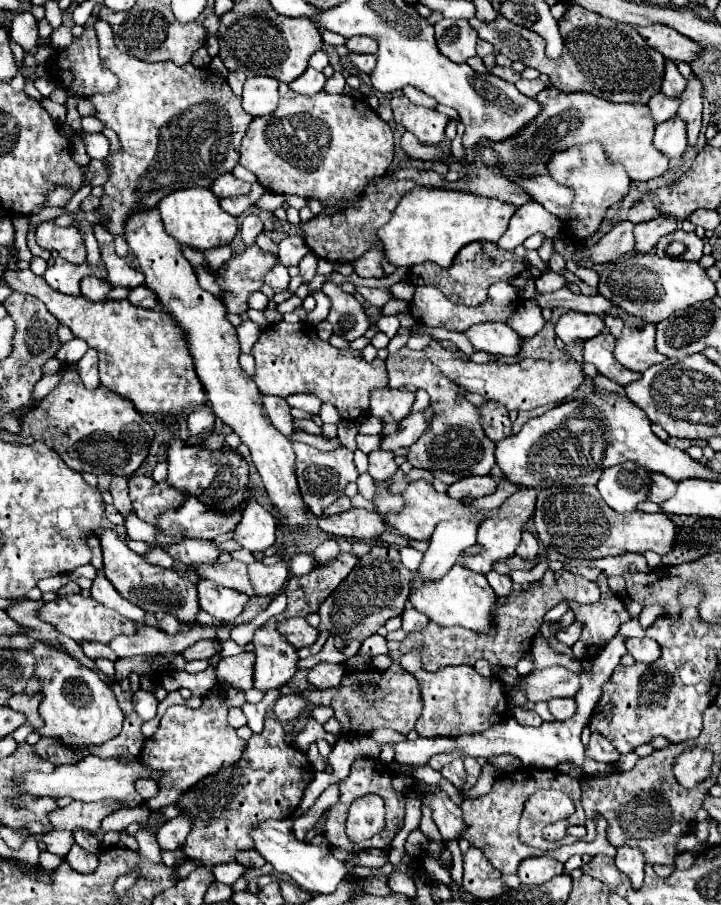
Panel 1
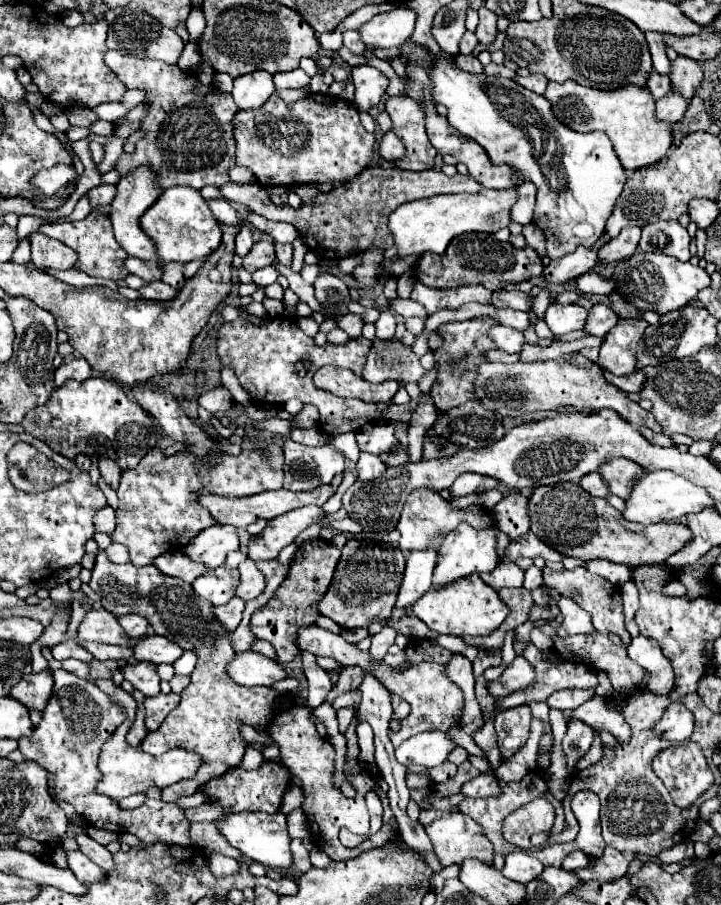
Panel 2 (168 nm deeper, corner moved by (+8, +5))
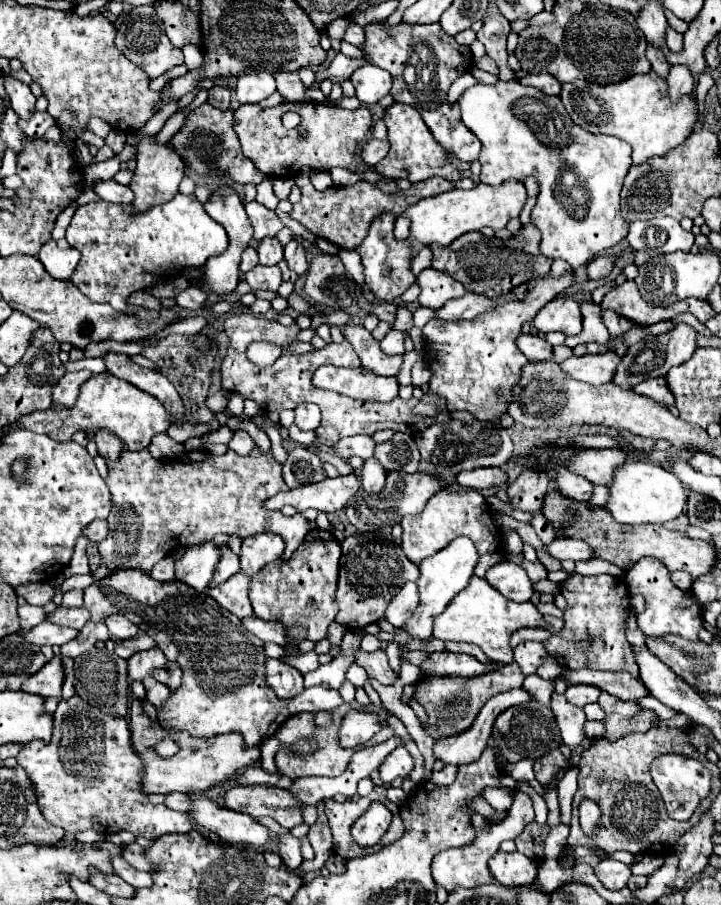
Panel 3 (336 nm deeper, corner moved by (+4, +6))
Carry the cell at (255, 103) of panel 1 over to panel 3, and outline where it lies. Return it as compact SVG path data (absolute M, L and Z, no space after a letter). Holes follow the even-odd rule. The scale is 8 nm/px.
M249 70L239 76L235 86L235 96L241 104L257 104L269 98L275 92L275 78L273 74L259 70Z

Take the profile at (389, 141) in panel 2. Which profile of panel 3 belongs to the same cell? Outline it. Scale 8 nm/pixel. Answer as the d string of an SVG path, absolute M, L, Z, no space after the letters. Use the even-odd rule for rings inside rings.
M369 138L363 146L363 160L371 166L375 166L379 160L383 160L389 152L389 142L387 140L377 140L377 138Z

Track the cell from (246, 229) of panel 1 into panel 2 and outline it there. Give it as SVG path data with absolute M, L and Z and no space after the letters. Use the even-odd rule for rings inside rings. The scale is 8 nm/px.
M241 225L241 231L239 231L239 235L237 235L237 255L239 255L239 257L245 257L245 255L249 253L251 245L253 245L251 229L249 229L249 225Z

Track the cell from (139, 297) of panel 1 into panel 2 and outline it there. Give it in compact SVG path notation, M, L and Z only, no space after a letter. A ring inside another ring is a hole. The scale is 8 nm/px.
M151 281L145 287L139 289L143 299L155 299L155 301L169 301L177 297L177 289L173 289L171 285L163 283L163 281Z

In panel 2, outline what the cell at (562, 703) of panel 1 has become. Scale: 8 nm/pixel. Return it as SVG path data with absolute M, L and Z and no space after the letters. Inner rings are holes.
M573 689L573 691L555 691L547 703L549 707L555 707L559 711L565 711L565 709L577 709L579 705L583 705L585 701L593 699L595 697L595 691L591 689Z

